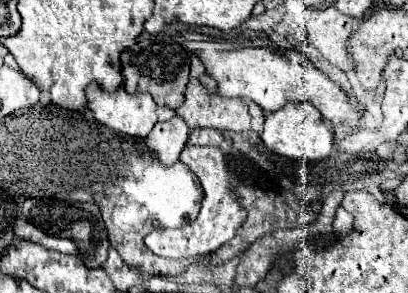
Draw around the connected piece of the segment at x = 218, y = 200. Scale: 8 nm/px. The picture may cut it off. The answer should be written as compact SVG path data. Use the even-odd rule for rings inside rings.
M186 146L180 154L180 160L200 178L204 188L204 200L198 218L192 224L182 228L156 228L152 230L144 242L146 246L162 258L190 258L190 256L206 256L226 244L226 240L234 238L238 226L244 222L244 210L238 204L236 196L232 194L232 182L228 176L228 166L224 160L224 152L220 148L204 148L204 146Z

